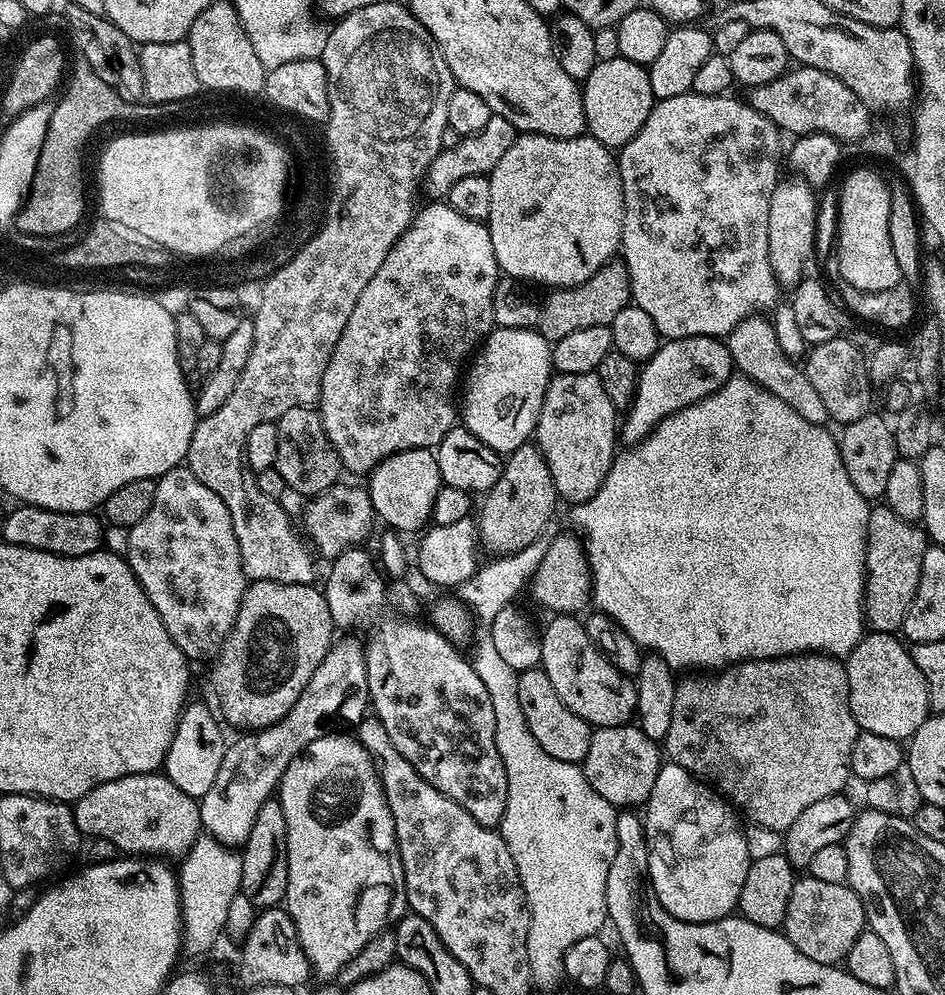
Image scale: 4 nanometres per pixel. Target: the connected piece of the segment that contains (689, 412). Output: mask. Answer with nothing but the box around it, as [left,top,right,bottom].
[571,374,870,670]

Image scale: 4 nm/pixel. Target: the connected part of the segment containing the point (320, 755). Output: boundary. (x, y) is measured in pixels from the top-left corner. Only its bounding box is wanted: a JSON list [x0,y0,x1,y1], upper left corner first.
[278,734,406,978]

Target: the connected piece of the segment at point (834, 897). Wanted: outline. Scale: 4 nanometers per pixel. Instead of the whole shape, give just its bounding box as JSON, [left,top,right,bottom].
[782,874,865,965]

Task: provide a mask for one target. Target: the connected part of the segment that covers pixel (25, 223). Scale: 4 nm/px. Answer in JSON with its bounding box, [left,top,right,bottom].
[16,62,178,237]

